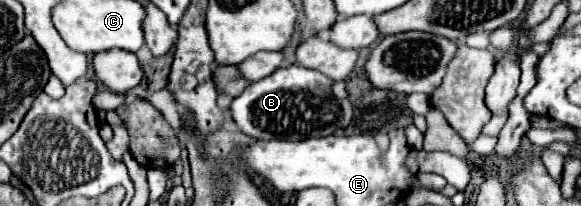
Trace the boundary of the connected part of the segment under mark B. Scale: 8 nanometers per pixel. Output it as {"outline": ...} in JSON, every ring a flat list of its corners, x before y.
{"outline":[[298,64,280,68,274,74,252,82,232,100,230,112,238,128,256,140,302,140,312,136,330,136,352,122,354,106,344,82,334,82,318,70]]}

